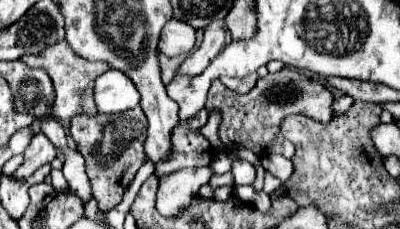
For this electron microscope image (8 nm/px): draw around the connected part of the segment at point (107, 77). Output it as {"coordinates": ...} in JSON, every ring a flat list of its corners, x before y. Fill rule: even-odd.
{"coordinates":[[107,70,95,80,93,98,99,114,117,114,139,104,139,92,135,84,119,70]]}

